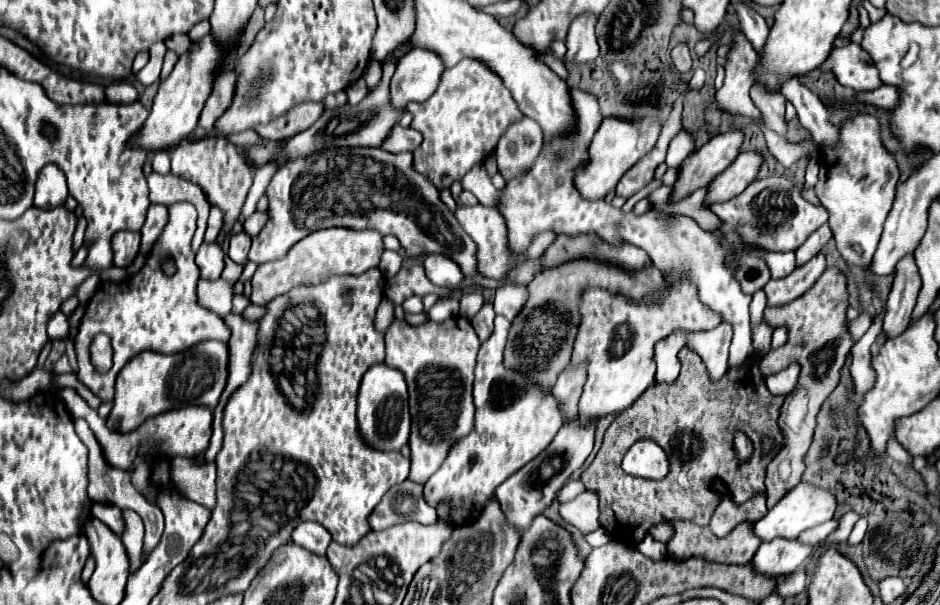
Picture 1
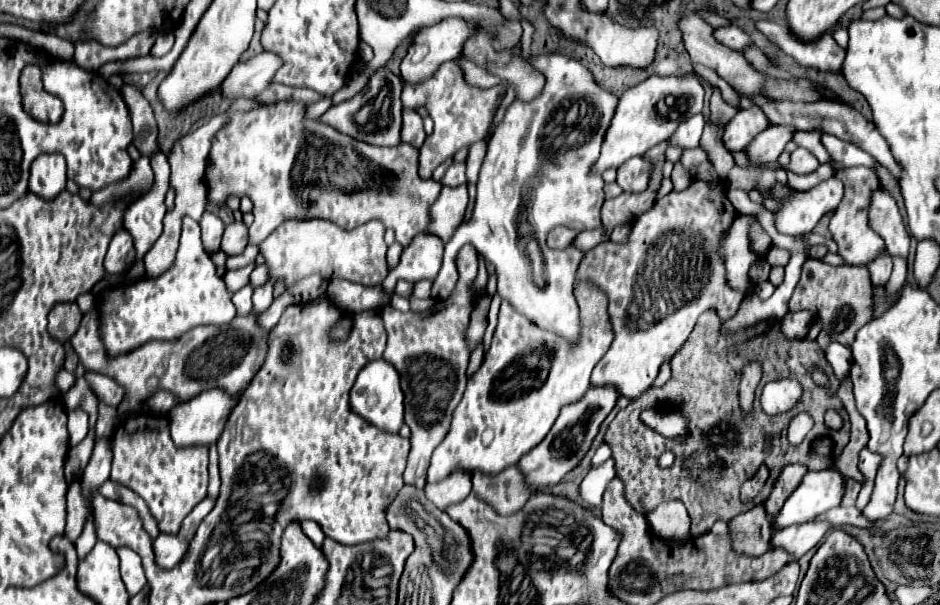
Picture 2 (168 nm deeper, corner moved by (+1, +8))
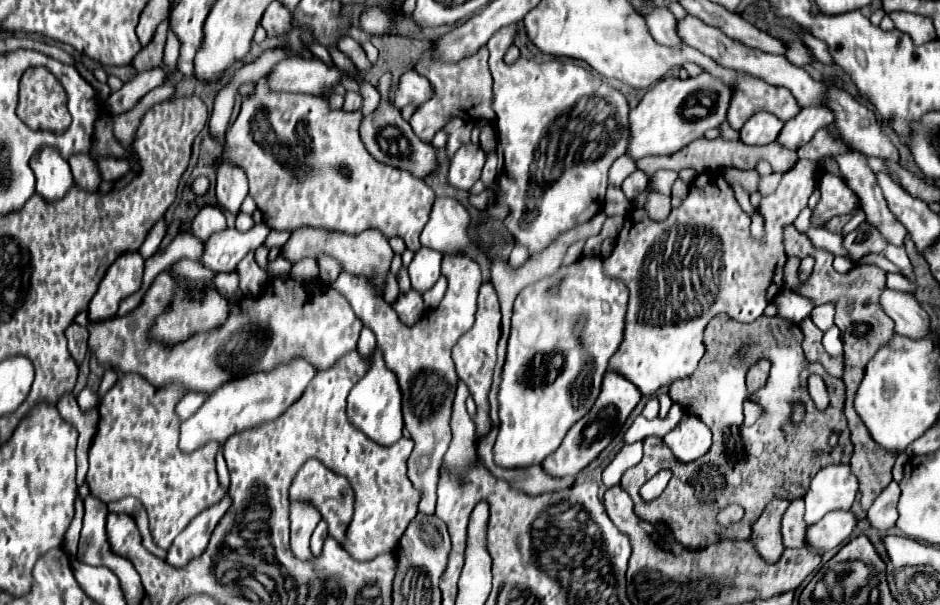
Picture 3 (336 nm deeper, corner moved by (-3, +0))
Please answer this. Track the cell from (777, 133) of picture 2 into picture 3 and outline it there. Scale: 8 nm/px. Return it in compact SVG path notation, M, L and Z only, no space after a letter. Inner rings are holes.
M807 106L801 108L801 112L785 122L783 130L777 136L777 144L781 144L787 150L797 150L803 144L807 144L813 134L821 128L833 122L833 112L825 106Z

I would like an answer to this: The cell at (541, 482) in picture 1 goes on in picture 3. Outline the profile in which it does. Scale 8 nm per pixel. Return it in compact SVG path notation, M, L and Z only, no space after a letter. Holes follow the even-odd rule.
M607 372L603 378L601 394L595 400L595 406L575 426L571 426L571 430L565 434L555 454L549 454L541 462L543 470L547 470L547 474L557 478L577 476L577 472L583 470L589 462L593 462L599 456L599 452L615 438L615 434L621 430L621 426L625 424L627 416L631 414L631 410L637 406L639 400L641 400L641 392L627 378L621 378L621 374L615 374L615 372Z

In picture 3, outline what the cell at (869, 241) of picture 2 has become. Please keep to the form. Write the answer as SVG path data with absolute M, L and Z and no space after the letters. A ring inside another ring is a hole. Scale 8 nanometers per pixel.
M887 274L887 286L893 290L901 290L901 292L915 292L915 286L911 286L905 278L897 274Z

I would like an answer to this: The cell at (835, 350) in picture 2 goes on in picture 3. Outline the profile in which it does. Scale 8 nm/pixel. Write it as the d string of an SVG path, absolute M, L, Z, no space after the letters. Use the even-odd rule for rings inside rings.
M833 326L825 332L823 336L823 346L825 346L825 352L831 354L831 356L841 356L843 354L843 346L841 346L841 338L839 338L839 328Z

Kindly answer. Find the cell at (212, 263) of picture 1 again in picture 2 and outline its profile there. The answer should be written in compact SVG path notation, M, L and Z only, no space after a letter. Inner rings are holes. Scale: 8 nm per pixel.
M207 212L201 216L201 240L203 240L203 246L207 252L213 252L213 250L219 250L219 242L221 242L221 236L223 236L223 222L219 216L215 216L213 212Z

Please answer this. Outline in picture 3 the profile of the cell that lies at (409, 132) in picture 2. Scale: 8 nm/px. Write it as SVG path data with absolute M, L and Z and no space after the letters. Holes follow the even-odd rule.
M483 46L475 56L457 62L457 72L445 72L445 70L455 70L455 64L437 62L427 52L421 56L421 60L417 62L415 70L419 74L423 74L425 78L431 80L431 84L435 86L435 96L431 98L431 102L427 102L427 104L423 104L423 106L419 106L415 110L415 114L411 116L409 124L411 124L413 132L419 138L423 138L423 142L431 142L431 138L435 136L435 132L441 130L441 126L451 116L459 114L459 118L463 118L465 122L479 120L479 118L487 118L487 120L495 118L495 112L491 110L493 82L491 82L491 72L489 72L487 60L489 60L489 52Z

